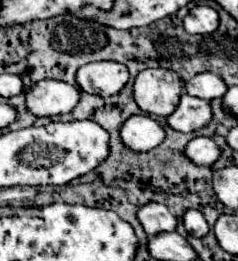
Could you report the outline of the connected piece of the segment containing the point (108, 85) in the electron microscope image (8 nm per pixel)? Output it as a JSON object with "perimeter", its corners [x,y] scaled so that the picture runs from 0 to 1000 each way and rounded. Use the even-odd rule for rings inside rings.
{"perimeter":[[[382,238],[324,268],[315,307],[366,360],[475,368],[534,322],[542,276],[500,238]]]}

